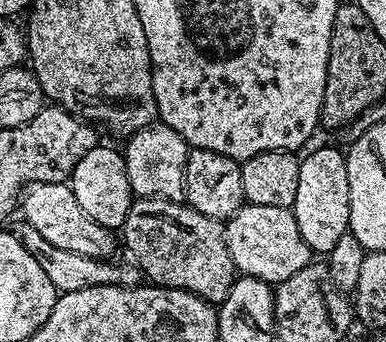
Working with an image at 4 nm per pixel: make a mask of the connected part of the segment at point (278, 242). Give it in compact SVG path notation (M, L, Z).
M244 204L236 211L225 225L229 255L233 259L236 270L242 276L256 277L268 283L287 281L289 275L297 275L301 267L310 265L313 260L311 248L301 239L301 227L297 227L297 219L291 209L285 207L261 207L260 205Z

